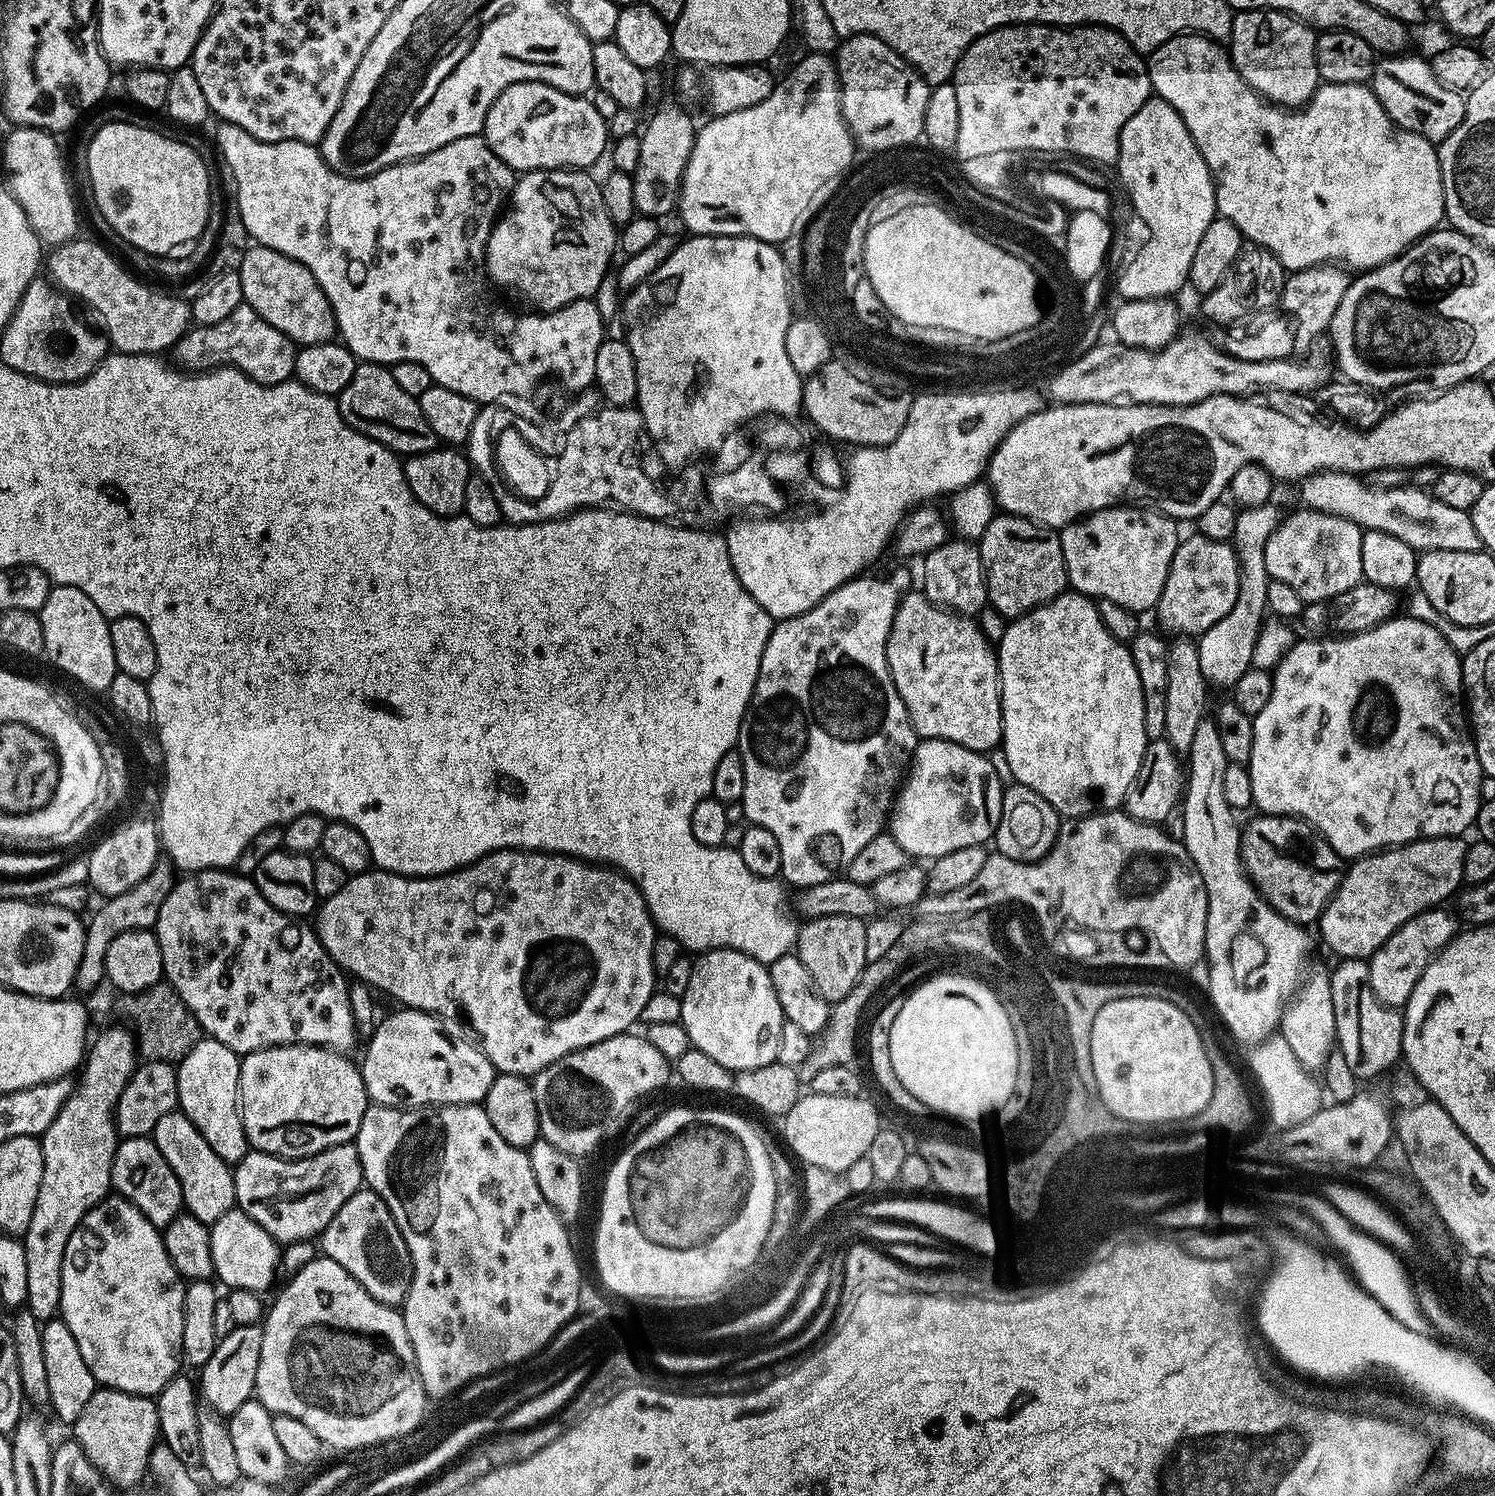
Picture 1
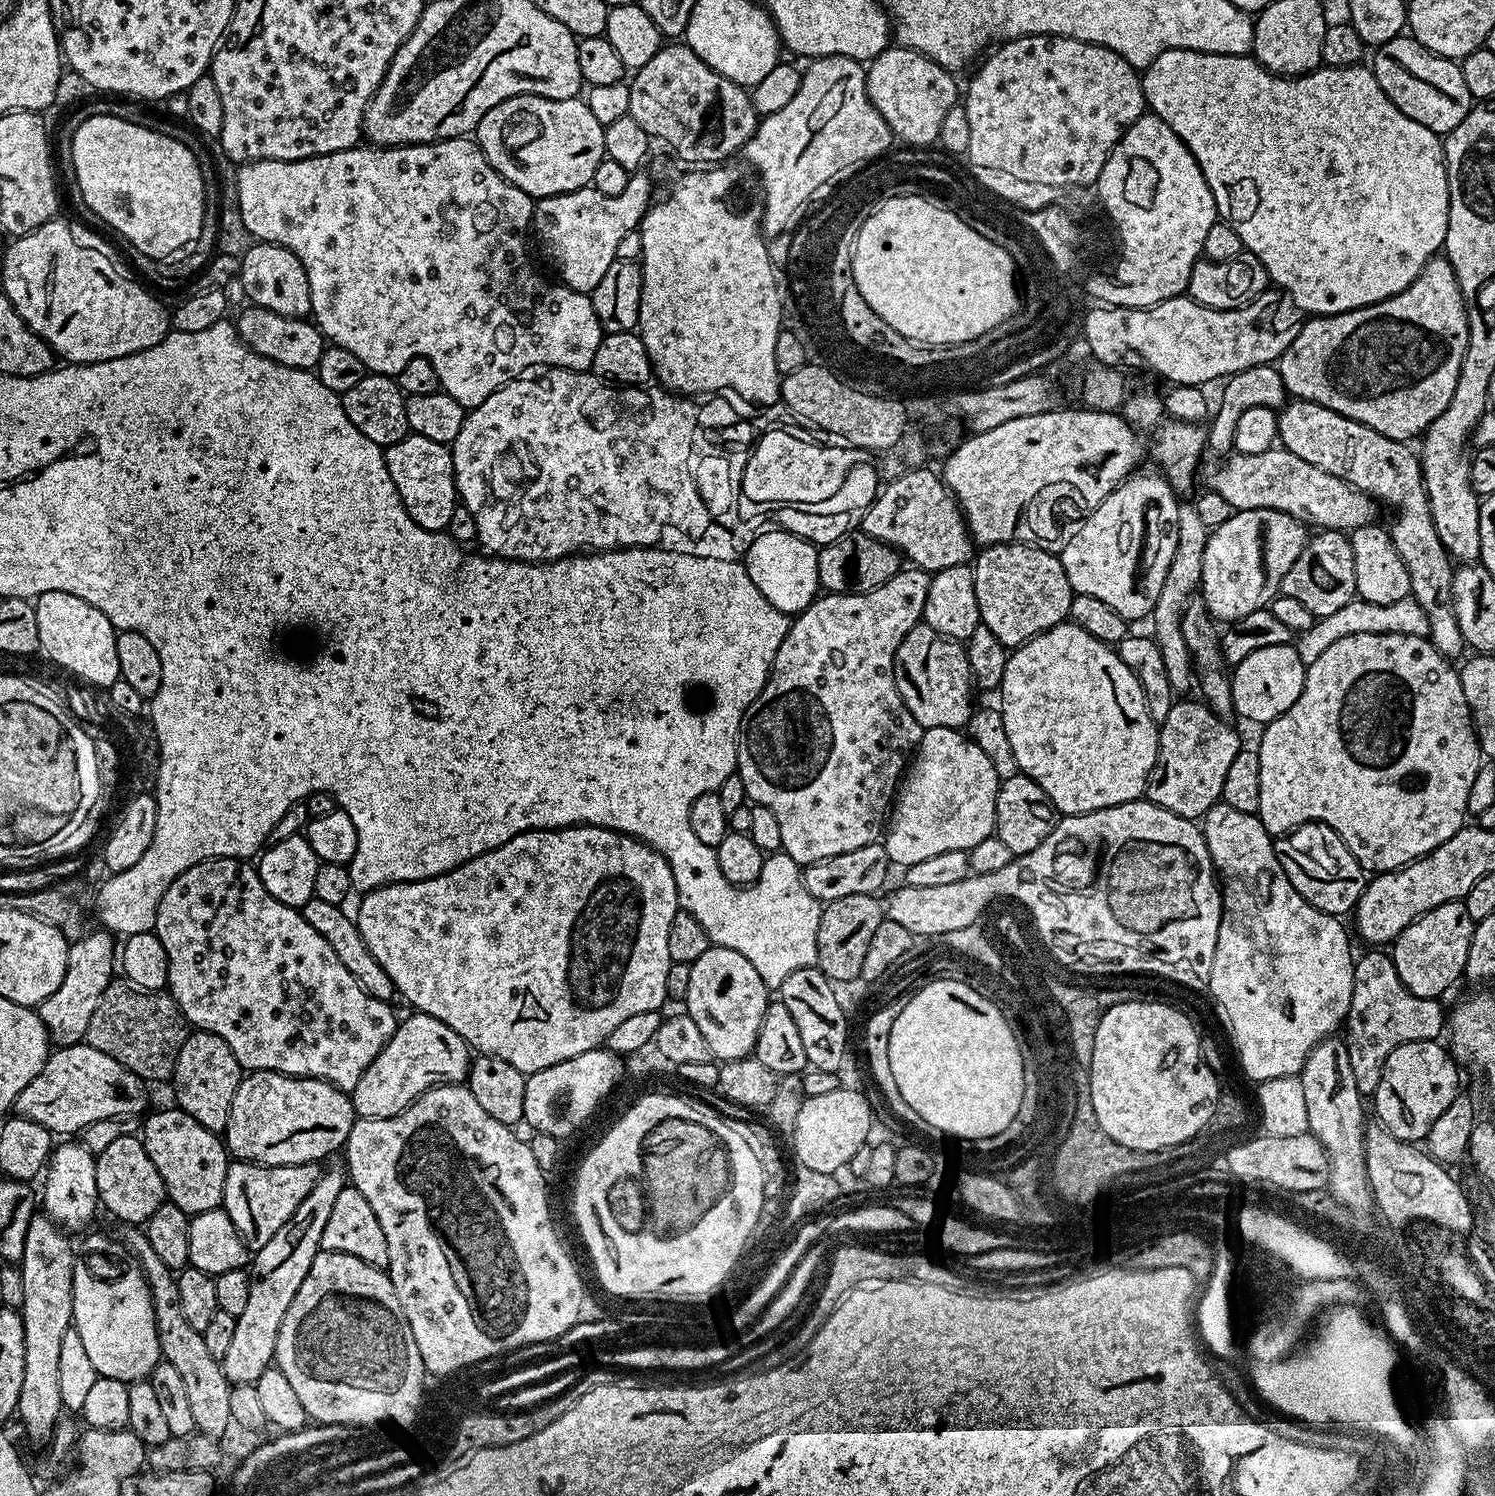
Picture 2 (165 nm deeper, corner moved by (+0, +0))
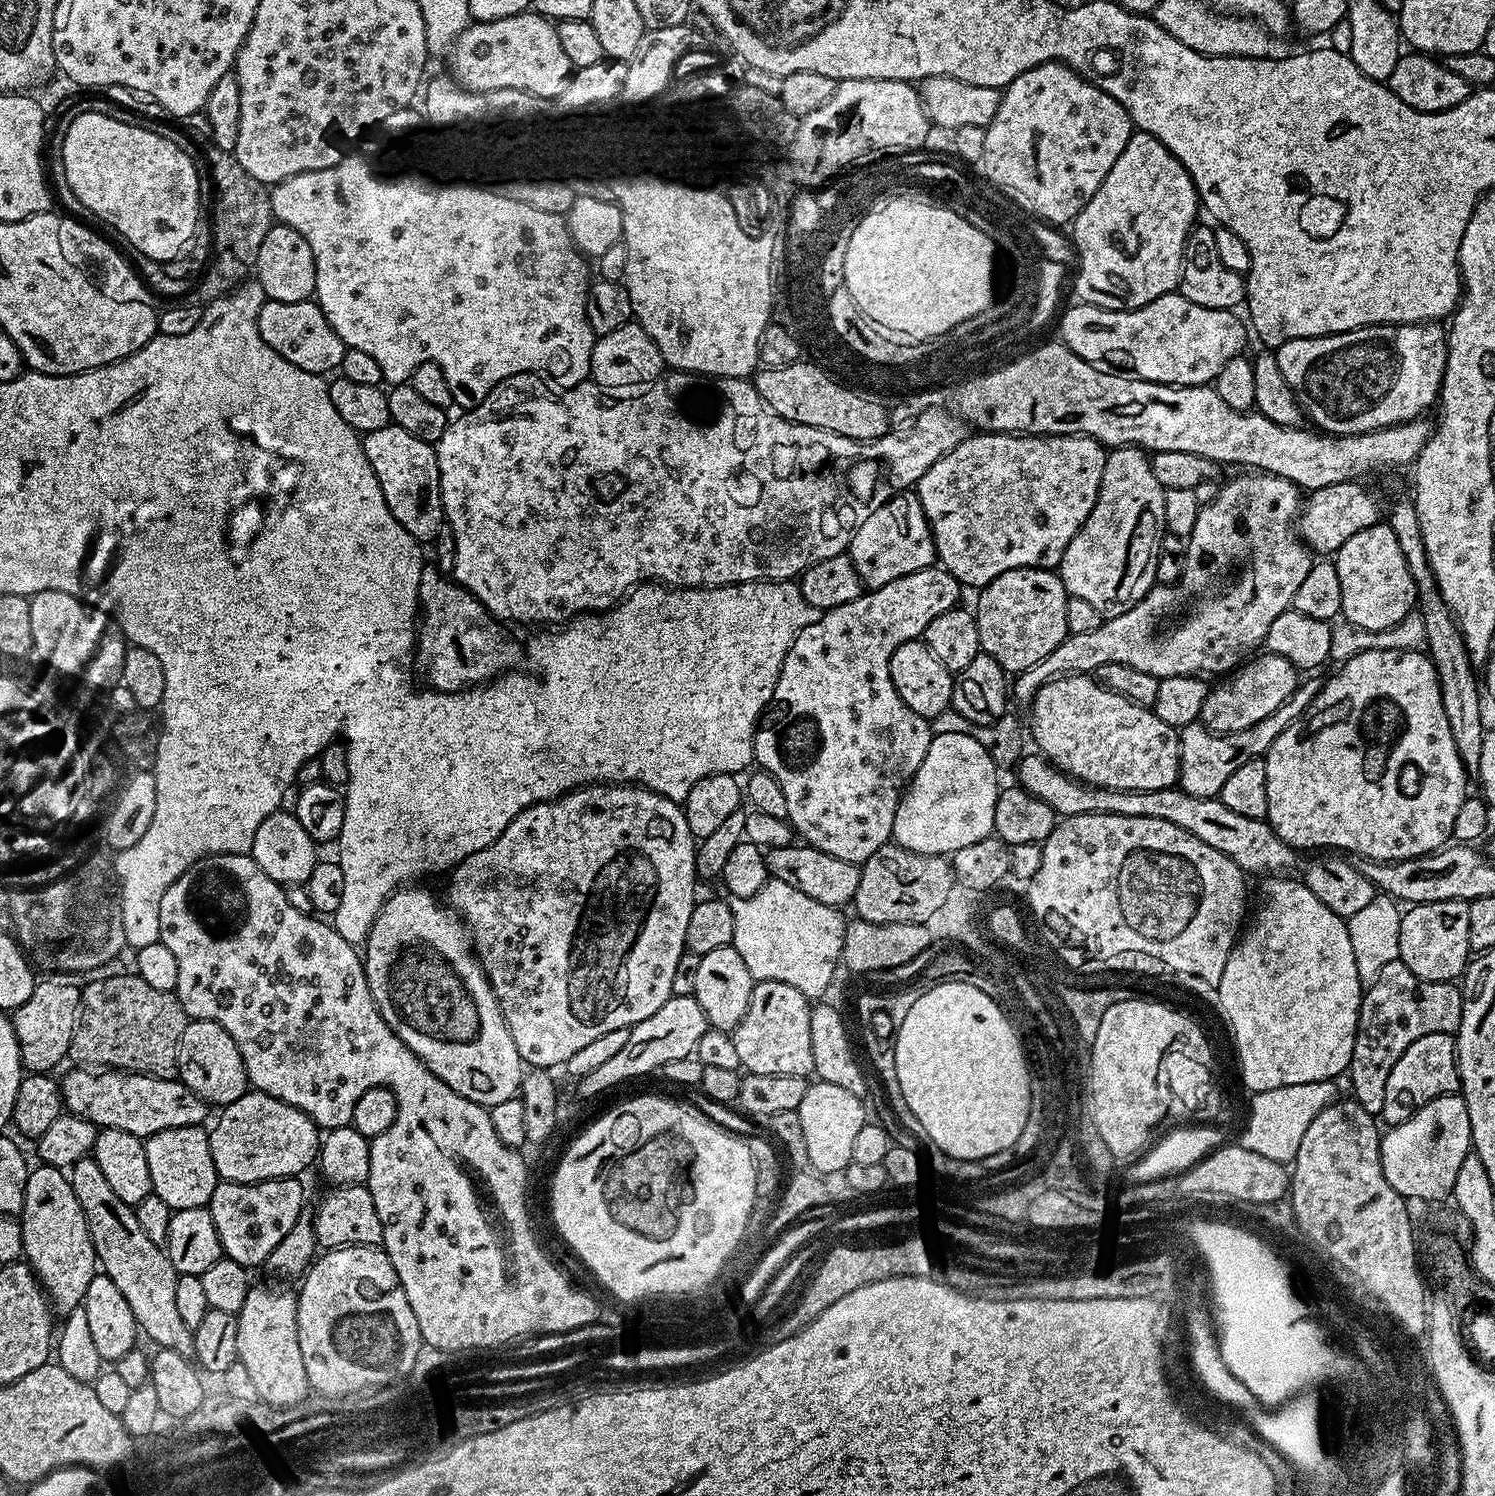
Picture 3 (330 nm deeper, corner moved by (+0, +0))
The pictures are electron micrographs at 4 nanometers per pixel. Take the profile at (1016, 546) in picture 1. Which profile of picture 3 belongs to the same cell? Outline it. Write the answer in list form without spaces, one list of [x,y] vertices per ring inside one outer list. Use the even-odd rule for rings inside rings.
[[[1015,568],[1006,570],[1006,574],[998,574],[986,585],[979,589],[974,607],[980,651],[990,654],[998,666],[1002,666],[1009,674],[1019,674],[1030,670],[1042,658],[1050,654],[1050,650],[1058,650],[1058,646],[1068,637],[1069,630],[1066,626],[1066,602],[1068,591],[1060,580],[1059,575],[1051,568]]]

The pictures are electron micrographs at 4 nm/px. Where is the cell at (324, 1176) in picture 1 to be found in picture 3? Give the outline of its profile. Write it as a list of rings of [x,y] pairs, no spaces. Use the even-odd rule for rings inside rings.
[[[285,1178],[257,1184],[235,1184],[229,1180],[217,1183],[212,1201],[206,1207],[214,1218],[223,1255],[249,1270],[255,1269],[255,1264],[263,1265],[274,1246],[294,1230],[300,1212],[306,1208],[300,1182],[296,1178]]]

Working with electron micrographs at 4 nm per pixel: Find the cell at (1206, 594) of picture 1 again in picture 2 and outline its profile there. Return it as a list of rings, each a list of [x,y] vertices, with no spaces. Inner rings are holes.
[[[1255,508],[1254,510],[1236,510],[1222,526],[1211,529],[1206,542],[1206,554],[1202,554],[1202,578],[1199,594],[1205,599],[1205,606],[1216,622],[1233,622],[1254,614],[1254,610],[1268,608],[1278,595],[1280,580],[1290,570],[1293,562],[1300,557],[1310,540],[1309,529],[1290,514]]]

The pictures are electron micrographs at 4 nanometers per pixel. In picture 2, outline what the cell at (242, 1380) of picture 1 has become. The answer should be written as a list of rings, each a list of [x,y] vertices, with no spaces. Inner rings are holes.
[[[340,1163],[326,1168],[310,1194],[283,1224],[282,1230],[278,1230],[278,1234],[274,1234],[266,1246],[255,1249],[250,1260],[250,1298],[246,1302],[246,1310],[235,1316],[234,1339],[222,1361],[229,1384],[255,1384],[267,1368],[273,1367],[282,1318],[286,1318],[286,1310],[290,1310],[294,1294],[298,1294],[306,1274],[310,1274],[310,1266],[314,1266],[314,1258],[322,1251],[322,1230],[330,1218],[335,1199],[345,1187],[345,1167]]]

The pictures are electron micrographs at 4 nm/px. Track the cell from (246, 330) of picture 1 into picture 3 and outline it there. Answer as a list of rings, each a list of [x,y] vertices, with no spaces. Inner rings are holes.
[[[265,299],[258,314],[258,334],[262,334],[262,342],[266,342],[270,350],[278,350],[286,362],[294,362],[298,370],[306,370],[315,376],[324,376],[332,371],[335,373],[346,351],[342,338],[338,338],[334,326],[330,326],[315,299],[302,302]]]

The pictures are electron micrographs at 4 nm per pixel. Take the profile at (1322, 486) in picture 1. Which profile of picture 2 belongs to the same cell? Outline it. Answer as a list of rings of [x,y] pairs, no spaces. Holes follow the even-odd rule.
[[[1283,446],[1270,447],[1262,454],[1236,452],[1217,464],[1220,465],[1208,476],[1207,487],[1222,494],[1233,510],[1278,510],[1305,525],[1317,524],[1315,527],[1320,530],[1351,530],[1377,523],[1377,501],[1342,478],[1310,466],[1310,462],[1298,458],[1298,454],[1290,454]]]

